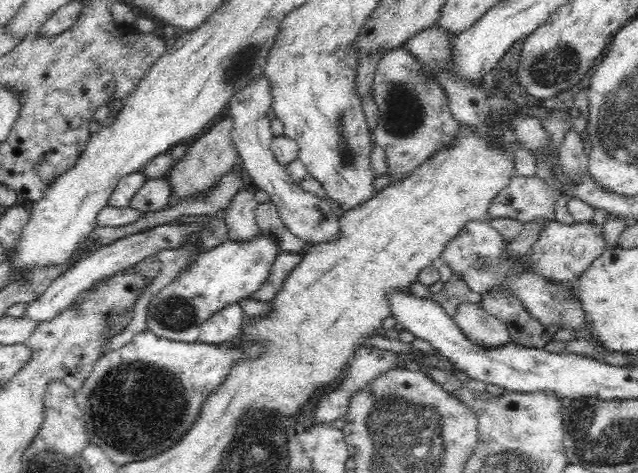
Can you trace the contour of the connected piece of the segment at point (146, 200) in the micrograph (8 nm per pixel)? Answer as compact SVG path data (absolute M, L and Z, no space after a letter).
M163 177L147 180L129 206L143 214L149 214L166 209L173 201L171 183L167 177Z

